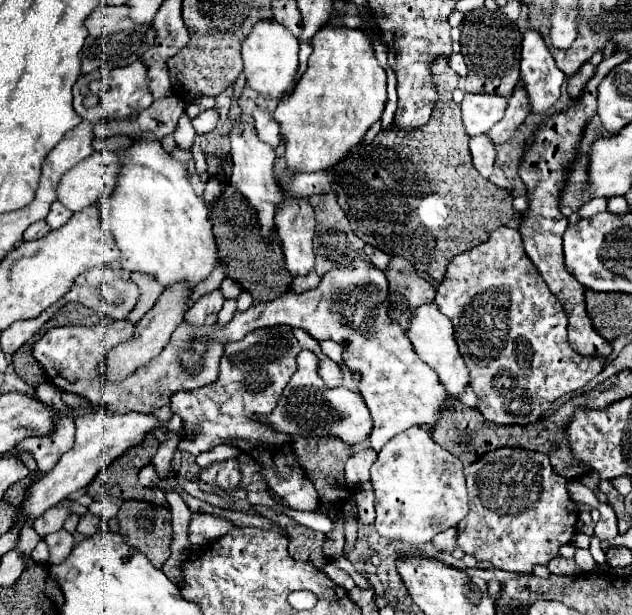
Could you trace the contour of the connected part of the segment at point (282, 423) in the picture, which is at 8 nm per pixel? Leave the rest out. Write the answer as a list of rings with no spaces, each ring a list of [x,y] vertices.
[[[302,351],[298,355],[298,371],[284,387],[284,393],[274,413],[264,417],[264,421],[276,425],[276,429],[280,431],[290,433],[292,437],[332,435],[340,437],[348,445],[362,443],[366,435],[372,431],[372,417],[368,413],[368,407],[364,405],[364,399],[346,387],[328,389],[318,373],[318,357],[312,351]]]

